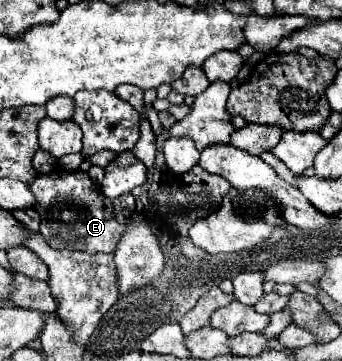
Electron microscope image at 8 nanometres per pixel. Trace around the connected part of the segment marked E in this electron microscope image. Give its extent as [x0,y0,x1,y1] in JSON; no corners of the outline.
[29,168,135,252]

